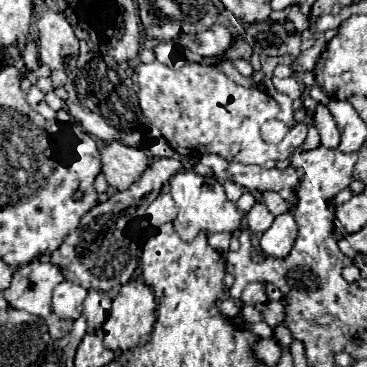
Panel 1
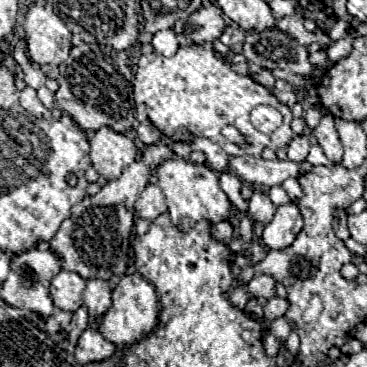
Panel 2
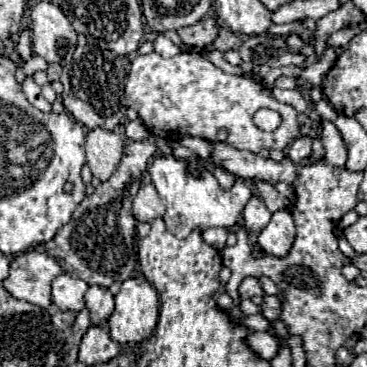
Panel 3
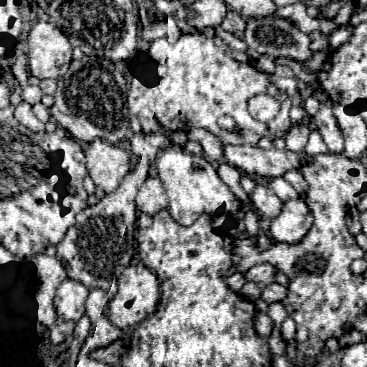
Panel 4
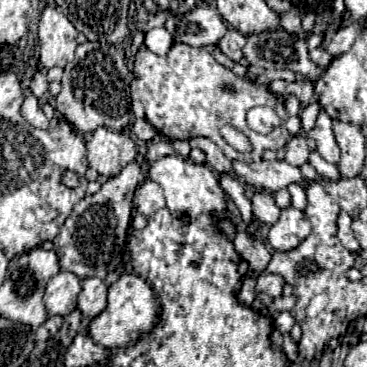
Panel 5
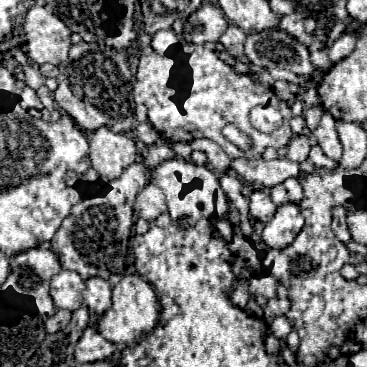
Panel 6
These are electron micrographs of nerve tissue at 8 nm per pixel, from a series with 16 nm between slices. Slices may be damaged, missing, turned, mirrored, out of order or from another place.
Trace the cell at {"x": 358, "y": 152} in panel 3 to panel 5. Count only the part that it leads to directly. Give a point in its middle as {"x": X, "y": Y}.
{"x": 352, "y": 144}

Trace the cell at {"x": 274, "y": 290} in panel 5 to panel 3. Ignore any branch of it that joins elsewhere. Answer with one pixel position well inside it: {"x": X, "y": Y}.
{"x": 251, "y": 288}

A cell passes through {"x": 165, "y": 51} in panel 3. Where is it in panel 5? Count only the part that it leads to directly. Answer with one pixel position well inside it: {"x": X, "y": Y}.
{"x": 158, "y": 42}

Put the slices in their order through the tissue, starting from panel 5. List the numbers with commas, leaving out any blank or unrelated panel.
5, 6, 2, 4, 1, 3

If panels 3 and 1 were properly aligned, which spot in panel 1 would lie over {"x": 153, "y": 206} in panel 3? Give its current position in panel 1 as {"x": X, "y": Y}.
{"x": 167, "y": 212}

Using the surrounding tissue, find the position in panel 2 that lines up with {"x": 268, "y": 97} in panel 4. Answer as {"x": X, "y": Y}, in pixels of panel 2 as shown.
{"x": 270, "y": 109}

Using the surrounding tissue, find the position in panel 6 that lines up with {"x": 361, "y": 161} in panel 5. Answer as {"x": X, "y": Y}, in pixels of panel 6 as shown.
{"x": 362, "y": 157}

